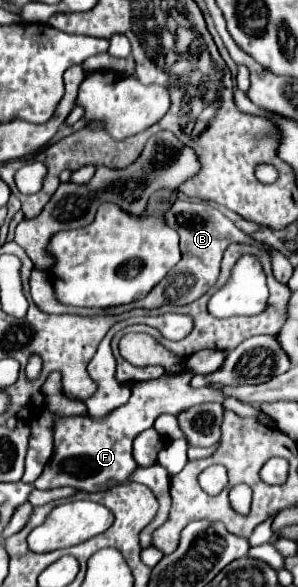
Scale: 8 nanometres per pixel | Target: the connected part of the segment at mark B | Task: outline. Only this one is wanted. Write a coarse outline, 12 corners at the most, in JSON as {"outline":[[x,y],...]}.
{"outline":[[177,200],[169,224],[181,254],[147,298],[183,306],[219,278],[223,252],[251,238],[211,204]]}

